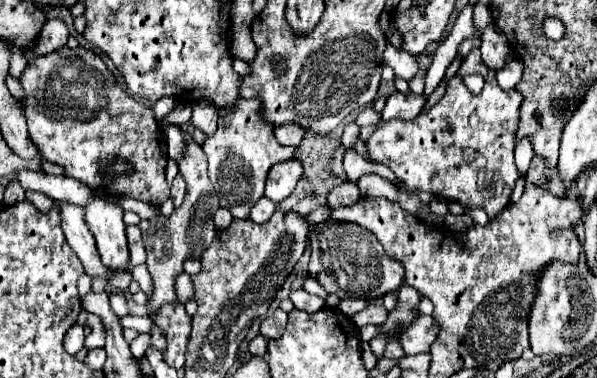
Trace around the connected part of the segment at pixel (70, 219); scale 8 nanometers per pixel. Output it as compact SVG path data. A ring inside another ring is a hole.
M57 202L59 212L61 212L61 228L63 234L69 242L69 246L75 250L75 254L79 256L79 260L83 262L85 272L95 278L105 278L109 280L115 272L111 272L109 268L103 266L97 246L95 246L95 238L89 232L87 224L85 224L85 210L83 206L77 204L65 204L65 202Z

